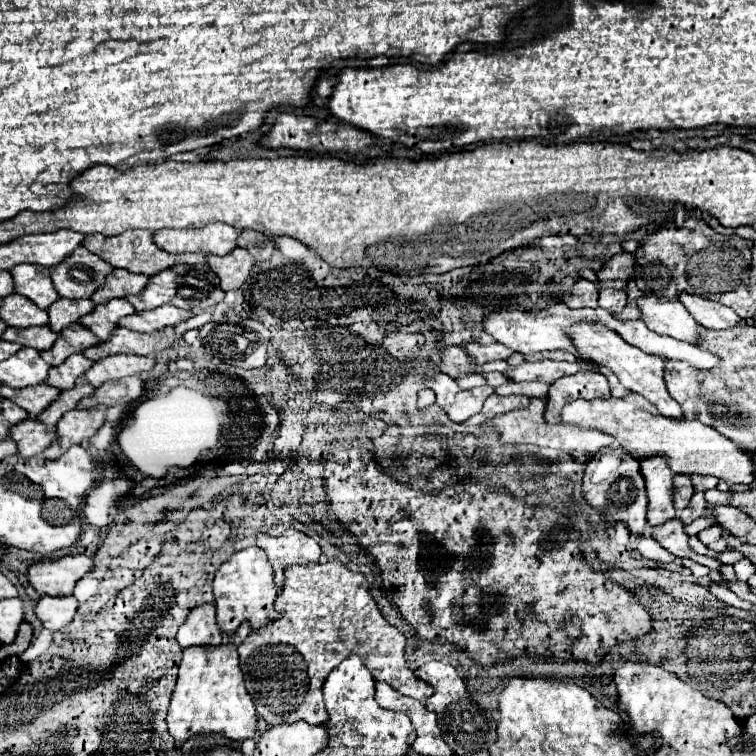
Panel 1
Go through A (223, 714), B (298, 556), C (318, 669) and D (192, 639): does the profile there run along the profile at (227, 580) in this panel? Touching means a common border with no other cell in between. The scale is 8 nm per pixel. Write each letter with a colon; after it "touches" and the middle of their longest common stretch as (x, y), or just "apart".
A: touches (239, 626)
B: touches (270, 564)
C: touches (276, 610)
D: touches (217, 622)

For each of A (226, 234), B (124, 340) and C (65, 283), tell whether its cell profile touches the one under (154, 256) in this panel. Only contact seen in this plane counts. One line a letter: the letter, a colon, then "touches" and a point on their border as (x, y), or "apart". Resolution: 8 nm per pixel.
A: touches (174, 253)
B: apart
C: touches (98, 255)

